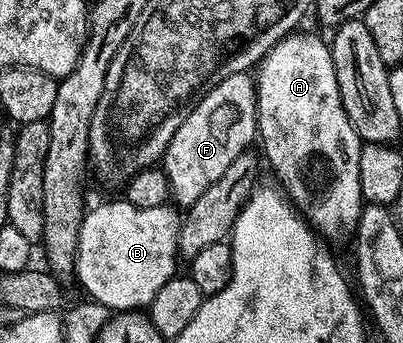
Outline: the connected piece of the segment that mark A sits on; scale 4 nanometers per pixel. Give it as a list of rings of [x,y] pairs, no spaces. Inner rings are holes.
[[[296,30],[276,41],[257,65],[253,76],[257,136],[261,144],[263,140],[263,152],[287,199],[316,233],[335,236],[342,228],[354,229],[365,203],[359,182],[361,141],[342,106],[328,41],[303,31]]]

